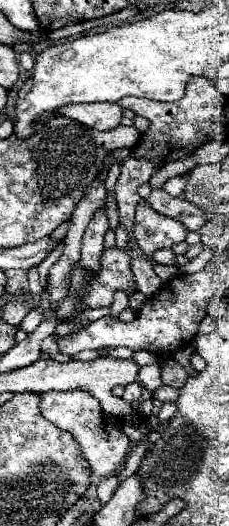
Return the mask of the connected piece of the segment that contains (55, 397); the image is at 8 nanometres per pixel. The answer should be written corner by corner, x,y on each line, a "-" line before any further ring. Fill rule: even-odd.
68,390
68,392
44,392
40,394
40,410
42,416
56,426
62,426
62,430
70,432
76,442
80,444
82,454
86,456
90,468
98,476
110,476
114,474
122,460
126,458
130,450
130,438
118,430
112,422
104,420
102,408
98,406
96,398
92,394
86,394
82,390

